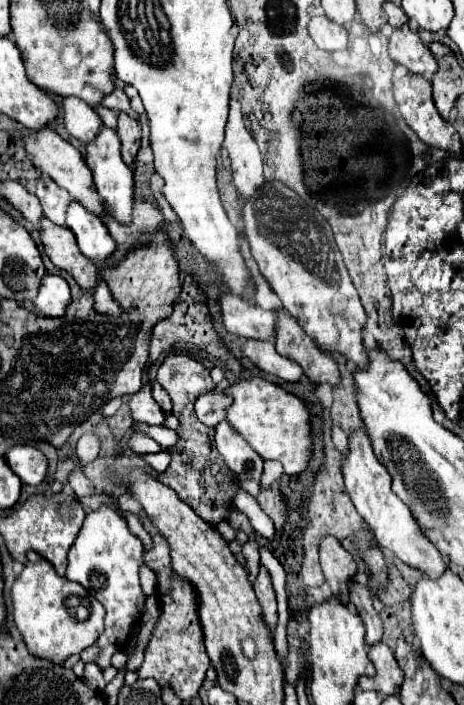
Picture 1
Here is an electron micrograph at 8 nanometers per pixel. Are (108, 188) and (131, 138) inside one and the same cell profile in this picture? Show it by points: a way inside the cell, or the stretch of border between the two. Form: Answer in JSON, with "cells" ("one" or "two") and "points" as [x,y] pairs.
{"cells":"two","points":[[116,130],[122,142],[121,152],[123,160],[130,167],[132,167]]}

